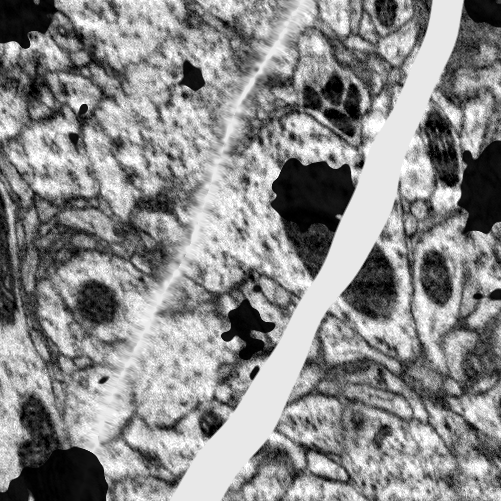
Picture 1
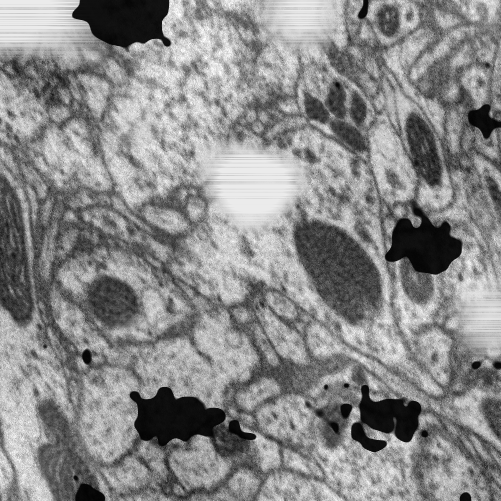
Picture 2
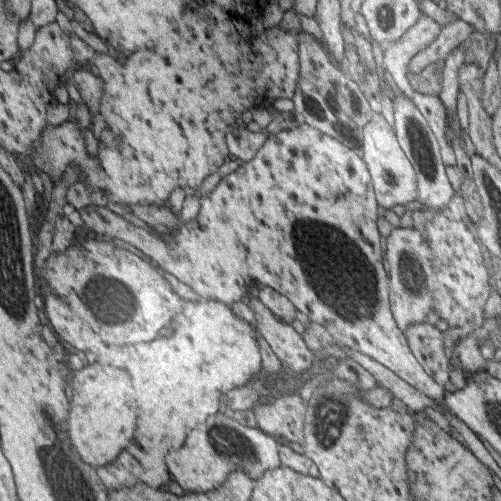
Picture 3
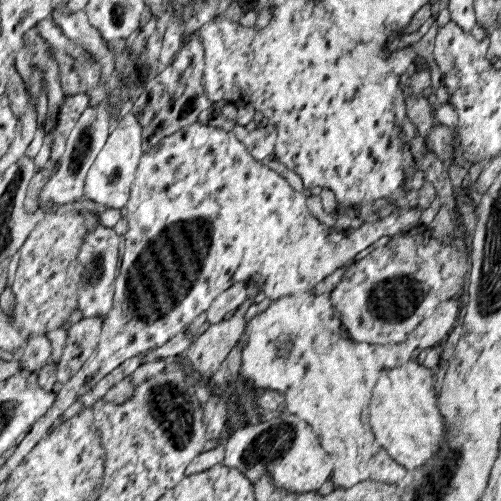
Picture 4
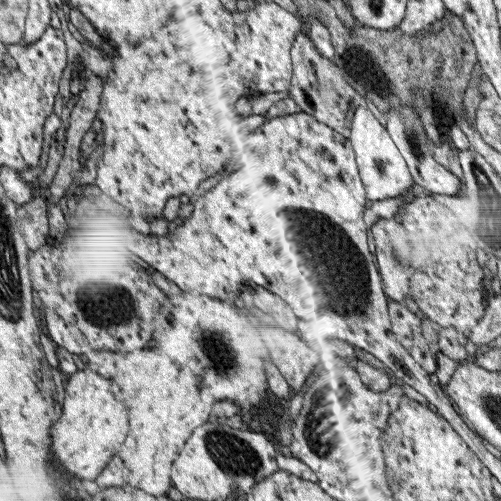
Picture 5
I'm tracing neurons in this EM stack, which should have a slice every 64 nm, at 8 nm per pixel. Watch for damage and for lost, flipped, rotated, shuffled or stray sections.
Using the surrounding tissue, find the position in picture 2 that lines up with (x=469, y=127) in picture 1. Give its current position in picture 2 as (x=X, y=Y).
(x=453, y=129)

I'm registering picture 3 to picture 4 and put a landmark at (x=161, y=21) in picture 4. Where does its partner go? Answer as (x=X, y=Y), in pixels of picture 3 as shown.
(x=339, y=21)

